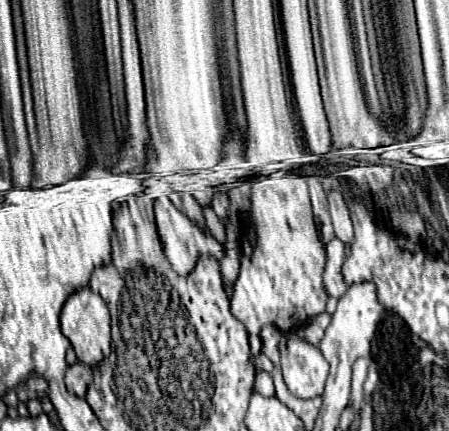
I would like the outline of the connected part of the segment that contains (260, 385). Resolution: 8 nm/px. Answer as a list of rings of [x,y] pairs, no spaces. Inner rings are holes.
[[[258,371],[257,373],[255,377],[255,390],[264,397],[270,398],[275,396],[275,387],[271,375],[262,374],[267,373],[265,371]]]

